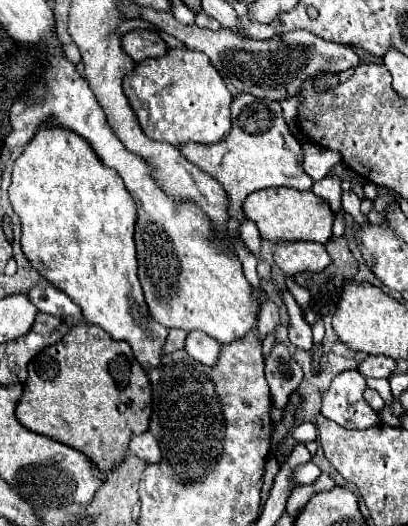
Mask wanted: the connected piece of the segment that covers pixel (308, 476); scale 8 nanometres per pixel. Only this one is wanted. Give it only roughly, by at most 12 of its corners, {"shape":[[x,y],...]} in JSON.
{"shape":[[313,462],[293,470],[293,486],[311,484],[321,470]]}

